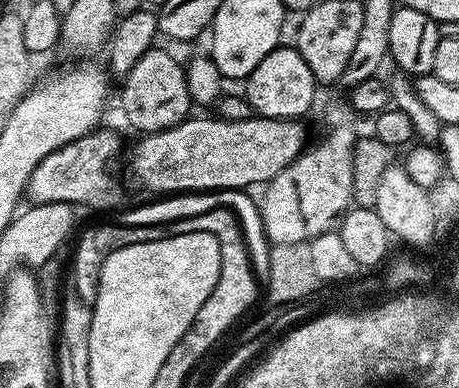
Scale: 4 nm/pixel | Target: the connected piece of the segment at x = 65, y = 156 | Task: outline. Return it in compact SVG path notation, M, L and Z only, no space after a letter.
M96 128L85 136L54 150L27 181L26 197L36 206L54 202L70 202L76 207L92 206L95 210L111 210L123 198L123 186L115 175L115 161L123 150L123 142L115 130Z

